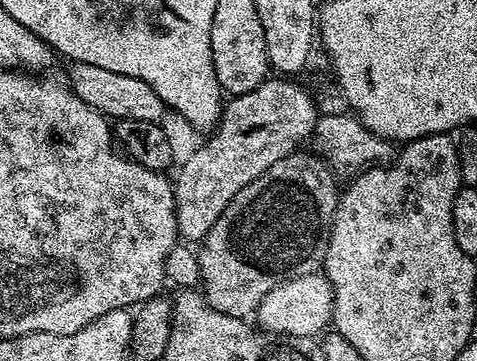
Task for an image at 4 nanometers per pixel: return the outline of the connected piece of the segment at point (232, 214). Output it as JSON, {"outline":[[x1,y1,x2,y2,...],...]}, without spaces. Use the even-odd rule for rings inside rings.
{"outline":[[295,151,289,157,280,159,280,163,272,163,272,167,268,167,262,177,252,179,252,183,248,183,248,187,241,189,232,203,224,207,224,215,216,219,212,231,208,231,201,242,202,251,197,254,201,269,200,292,216,311,233,317,249,318,257,310,264,295,268,295,268,291,281,282,322,269,340,189,333,185,335,182,329,176,322,177,321,171,317,169,317,165,320,165,317,156,309,157,302,152]]}

